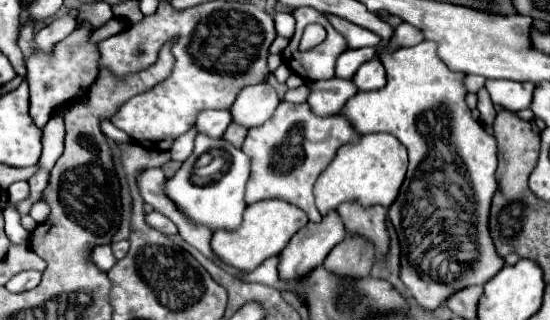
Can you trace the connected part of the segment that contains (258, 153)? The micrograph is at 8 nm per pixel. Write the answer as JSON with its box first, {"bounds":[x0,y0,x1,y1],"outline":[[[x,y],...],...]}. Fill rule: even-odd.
{"bounds":[242,101,358,223],"outline":[[[282,101],[274,111],[272,119],[262,127],[250,129],[242,151],[250,157],[250,179],[246,187],[246,203],[258,203],[264,199],[284,199],[296,207],[302,207],[308,215],[308,221],[318,223],[322,217],[314,205],[314,183],[318,175],[334,159],[340,145],[358,139],[358,133],[352,131],[350,123],[342,115],[316,117],[310,113],[308,103],[286,103]]]}

